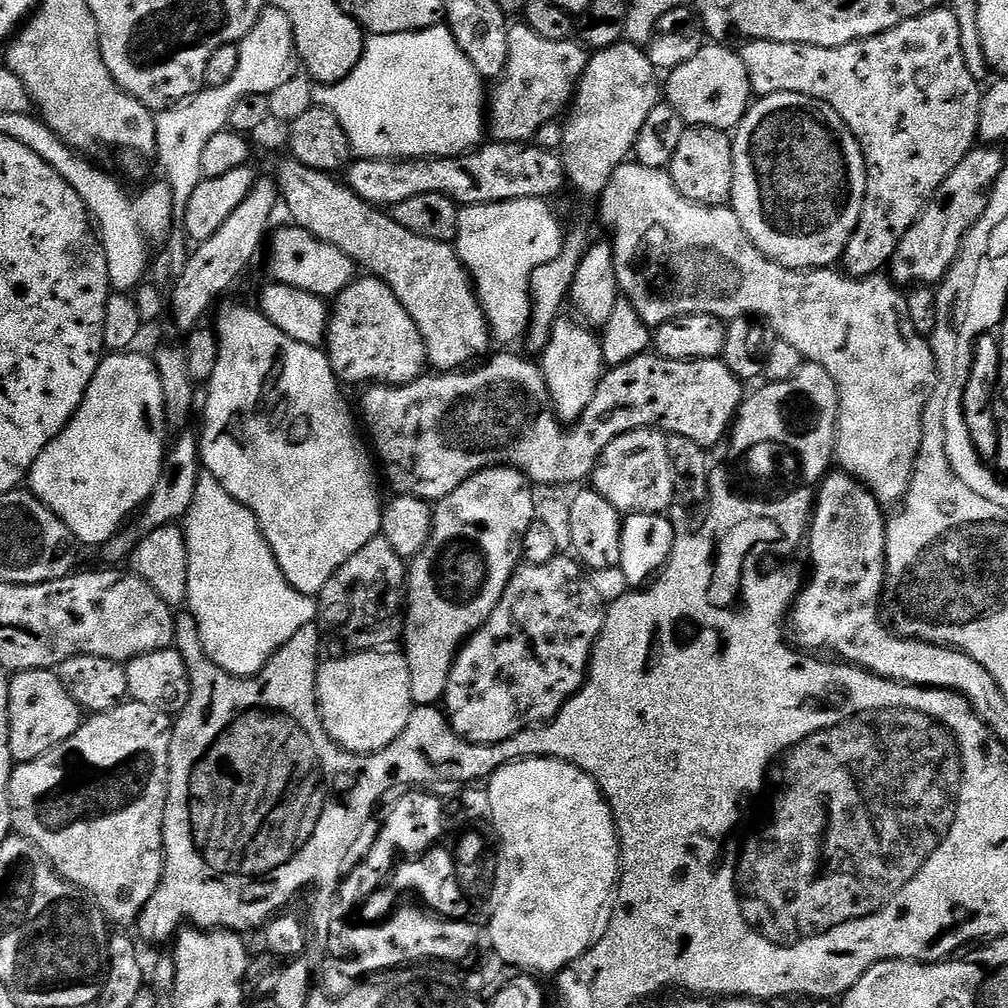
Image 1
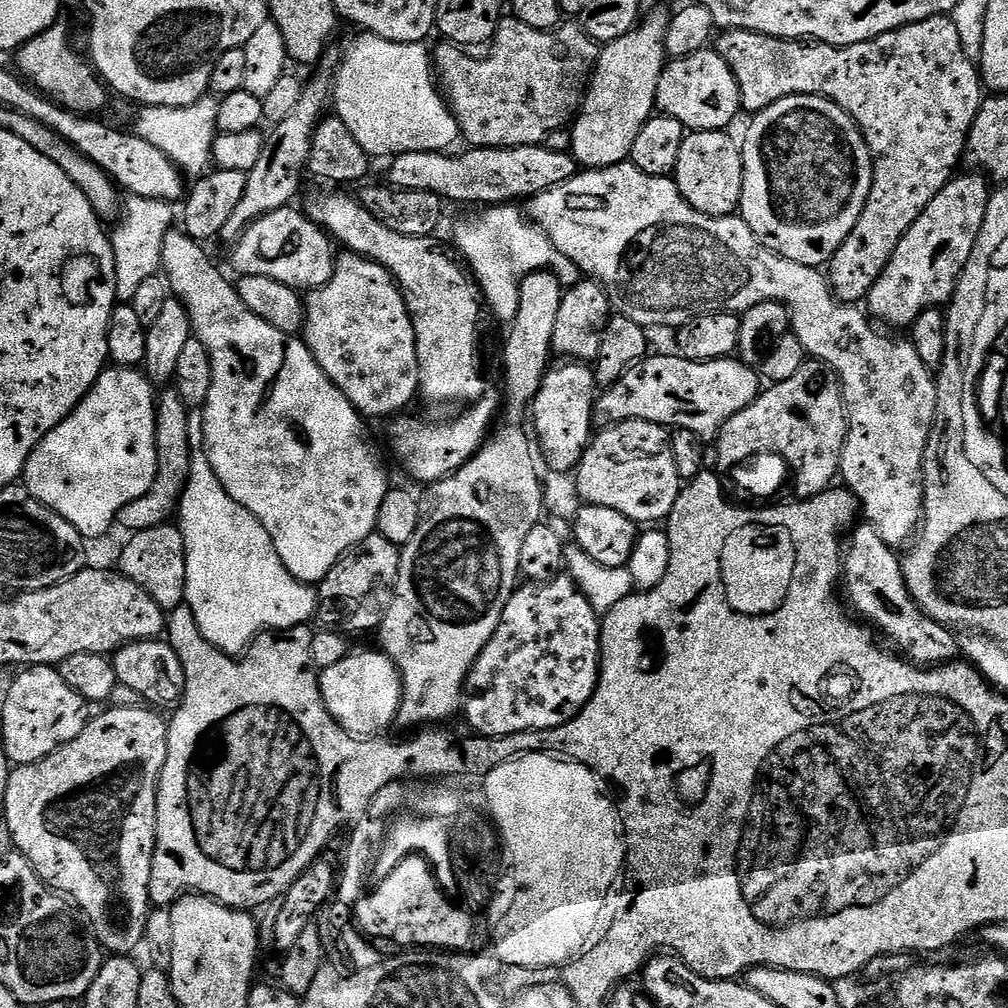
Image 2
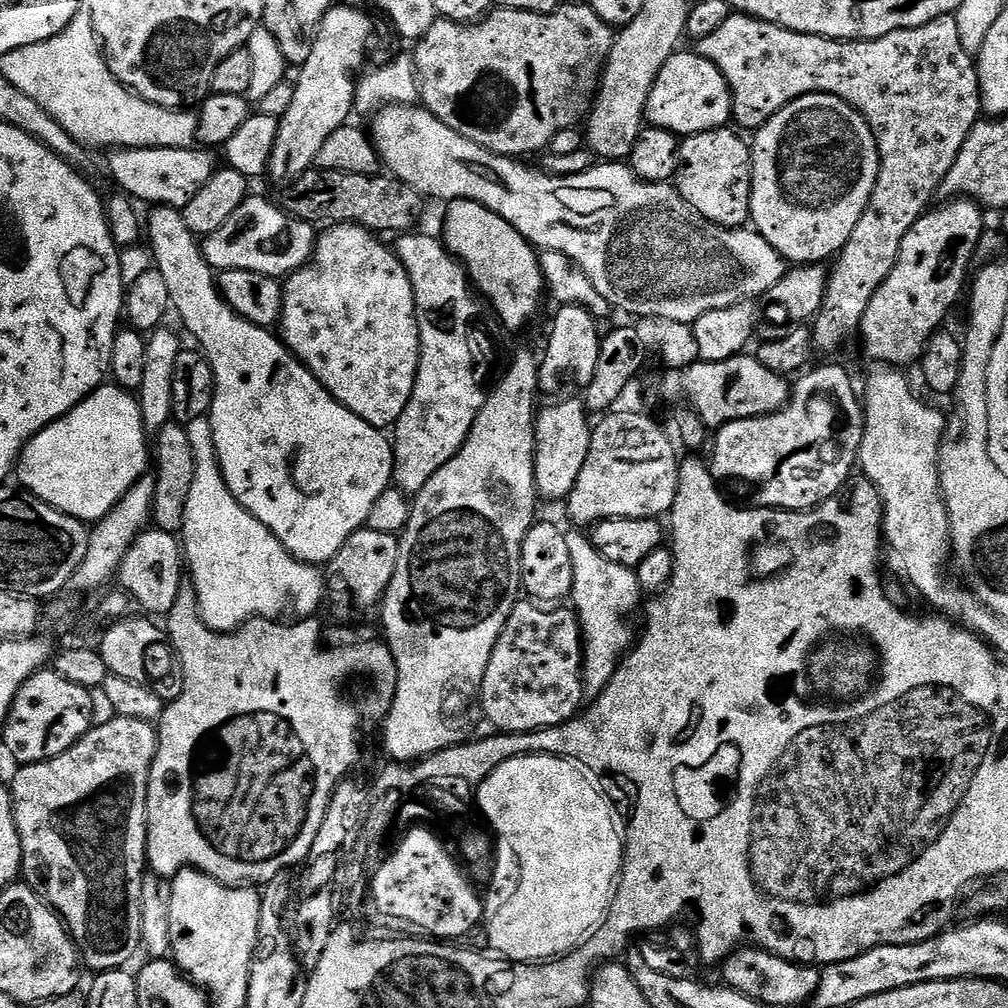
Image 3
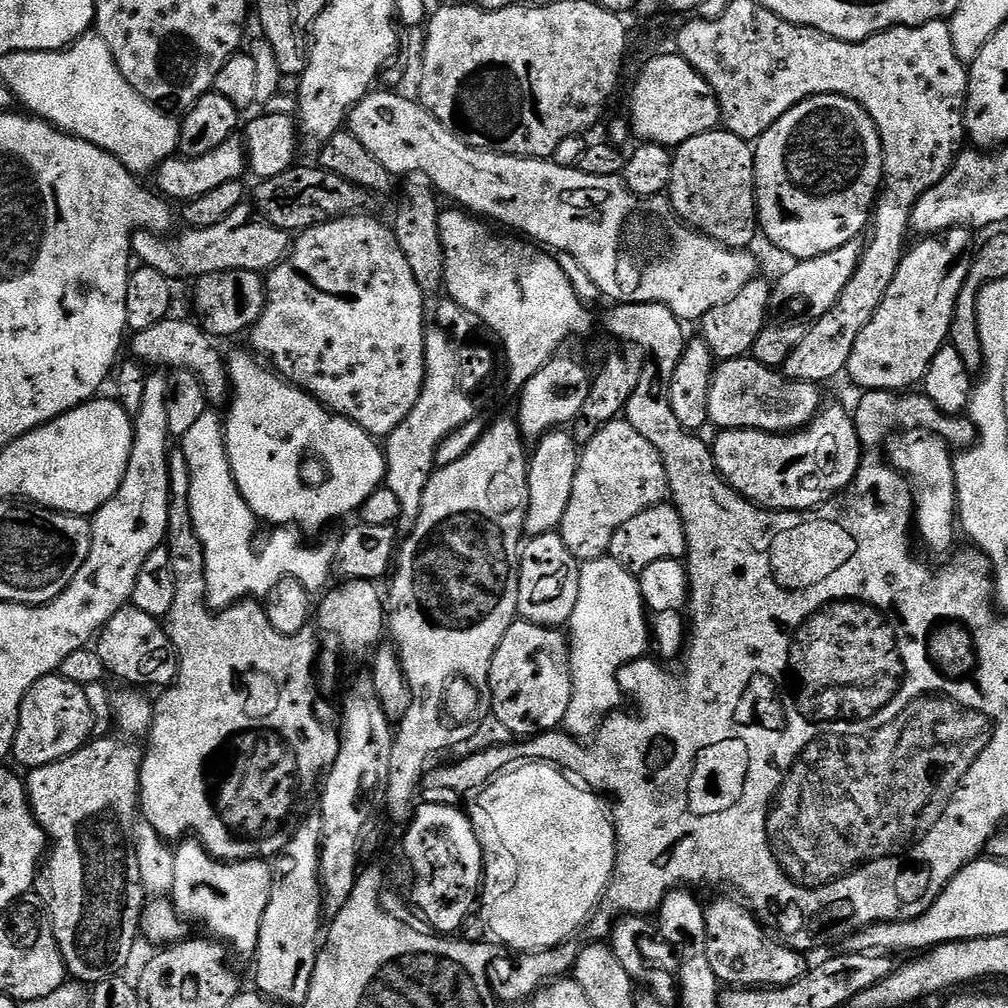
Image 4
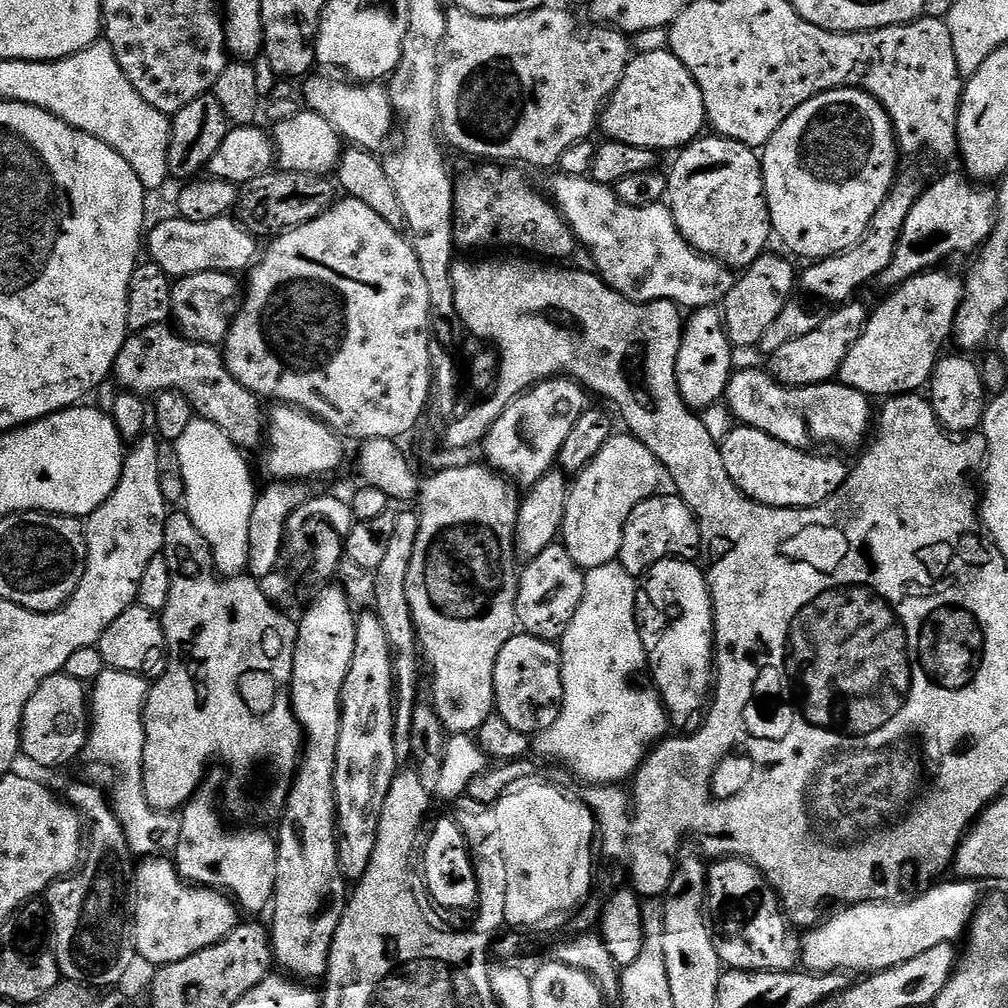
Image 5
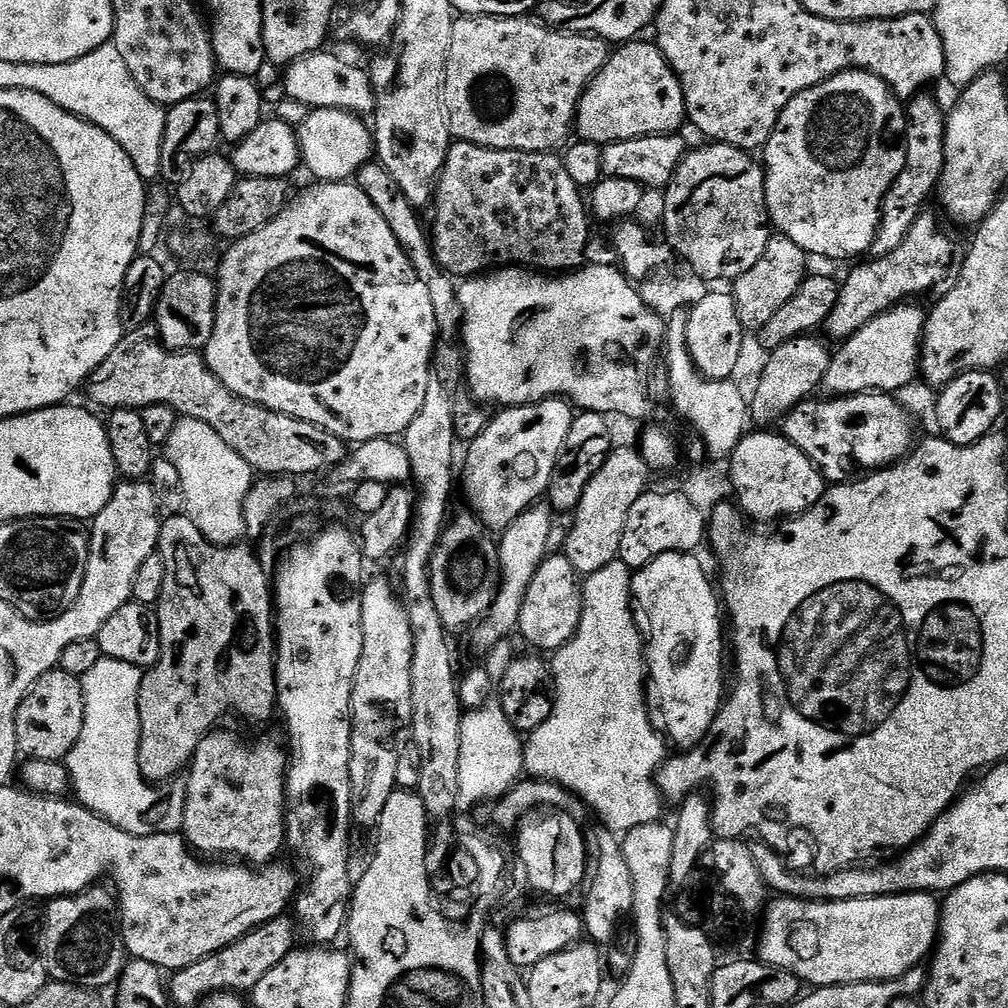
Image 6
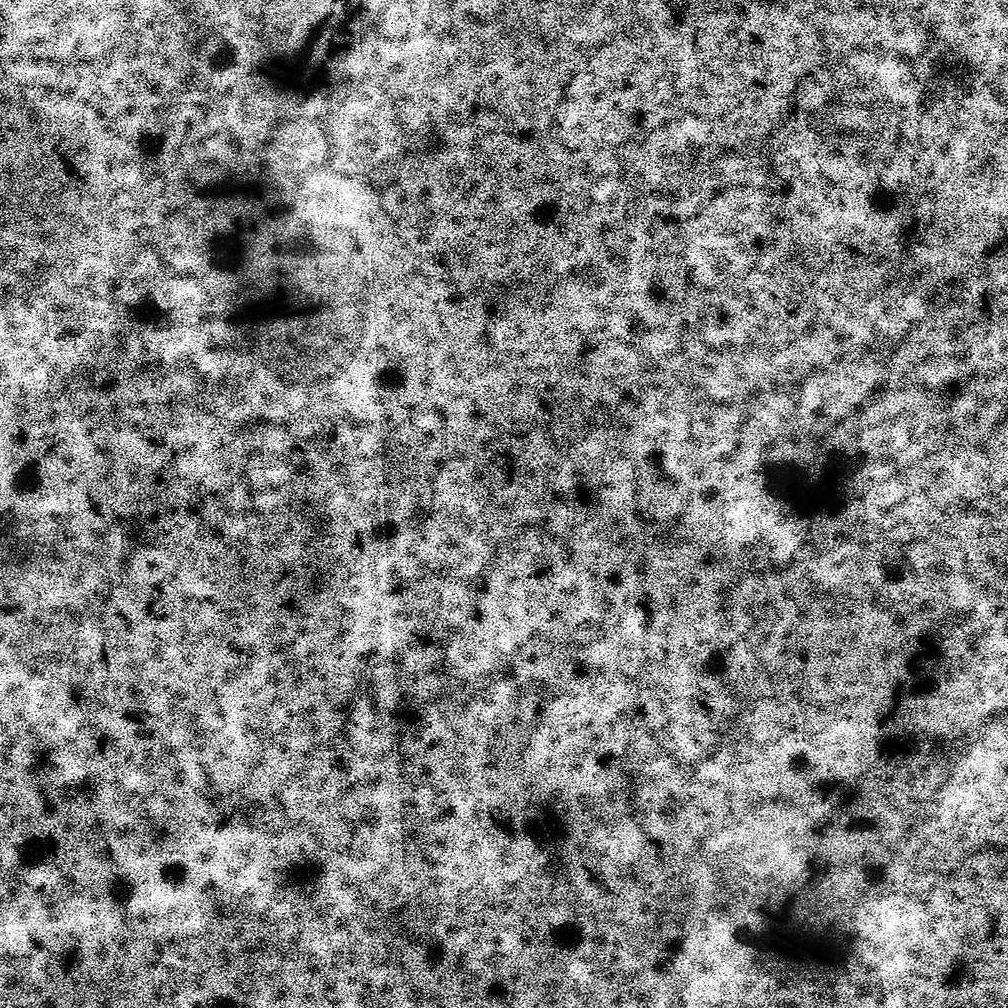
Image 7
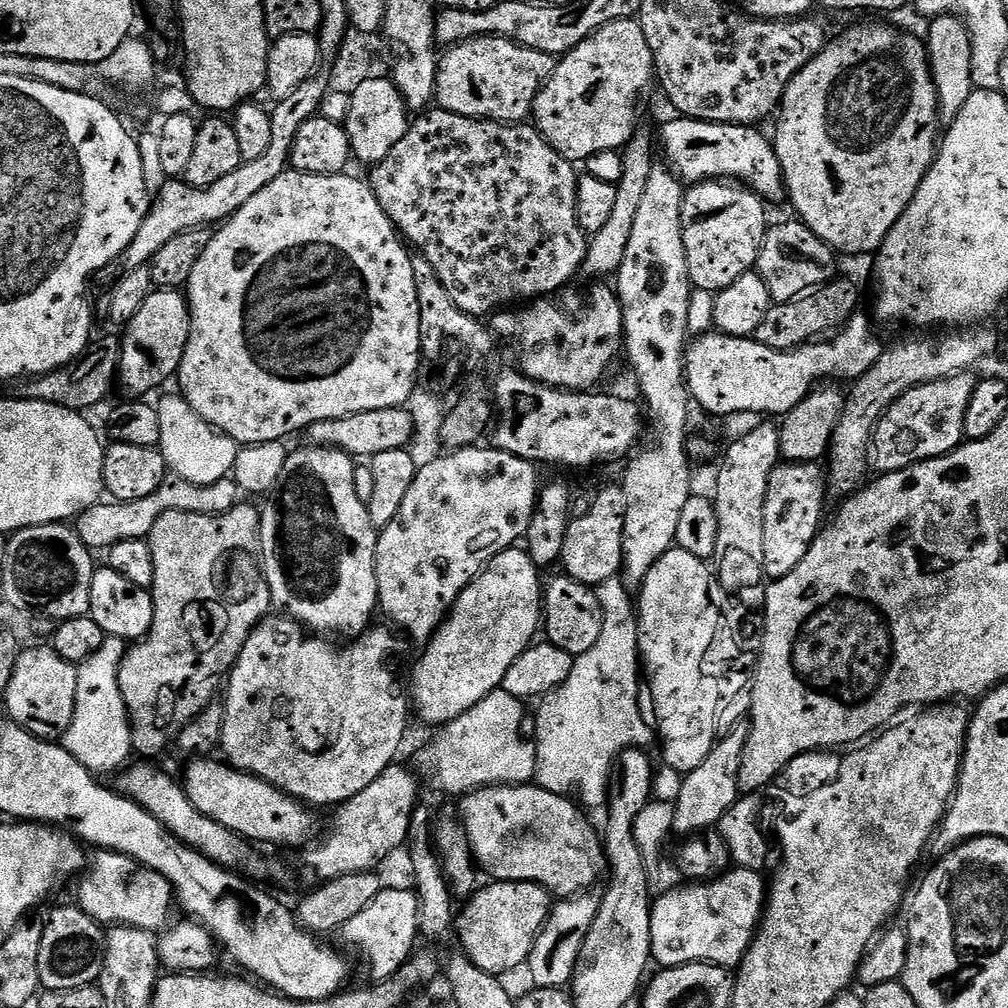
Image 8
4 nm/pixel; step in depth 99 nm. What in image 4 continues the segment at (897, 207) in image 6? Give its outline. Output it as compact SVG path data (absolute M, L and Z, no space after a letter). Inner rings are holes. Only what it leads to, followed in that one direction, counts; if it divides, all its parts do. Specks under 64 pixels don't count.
M859 239L846 242L846 246L838 246L838 250L830 250L830 254L818 254L818 258L809 260L797 260L780 276L780 281L775 281L772 289L772 308L784 308L787 304L804 304L800 312L805 316L805 321L811 322L822 318L834 302L842 296L842 290L846 288L846 282L854 276L854 270L858 268L858 262L864 253L863 243Z

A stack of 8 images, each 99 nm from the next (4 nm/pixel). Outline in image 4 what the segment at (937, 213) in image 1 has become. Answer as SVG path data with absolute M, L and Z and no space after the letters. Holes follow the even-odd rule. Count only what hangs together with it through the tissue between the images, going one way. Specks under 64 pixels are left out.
M952 228L948 232L941 232L935 238L921 239L916 242L920 244L914 245L913 248L911 245L905 251L904 257L900 259L898 274L894 274L894 282L890 282L890 290L886 290L878 310L872 315L870 322L866 322L862 334L858 334L854 350L850 350L846 376L849 376L860 390L900 392L923 381L934 354L938 354L938 350L949 343L956 299L967 277L969 256L974 248L972 236L973 233L969 229Z

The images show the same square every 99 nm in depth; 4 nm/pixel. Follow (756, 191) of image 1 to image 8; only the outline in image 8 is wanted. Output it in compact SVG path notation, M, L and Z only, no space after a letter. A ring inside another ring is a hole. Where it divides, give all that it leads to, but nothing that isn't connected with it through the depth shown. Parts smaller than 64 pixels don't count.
M860 24L857 28L852 28L849 32L844 32L840 37L833 39L824 45L824 49L810 61L786 86L784 96L780 99L778 117L780 116L780 125L776 128L774 143L778 162L782 166L784 175L784 186L787 199L792 199L792 204L796 207L799 219L822 242L826 242L832 247L833 252L848 256L868 256L880 251L882 242L886 234L902 218L906 206L914 198L918 186L924 181L925 174L932 168L932 162L936 158L938 151L938 132L936 136L936 124L938 125L938 113L936 107L938 100L936 98L936 87L932 77L932 63L928 61L928 50L923 39L911 36L908 32L903 32L900 28L891 28L888 24Z

